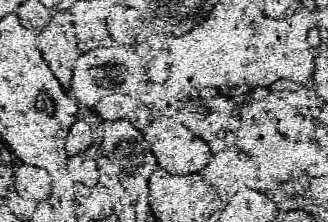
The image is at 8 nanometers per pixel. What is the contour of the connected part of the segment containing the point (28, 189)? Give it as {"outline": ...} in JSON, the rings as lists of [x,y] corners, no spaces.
{"outline":[[[22,164],[16,172],[16,192],[22,194],[24,200],[42,202],[50,194],[50,176],[42,168],[34,168]]]}

